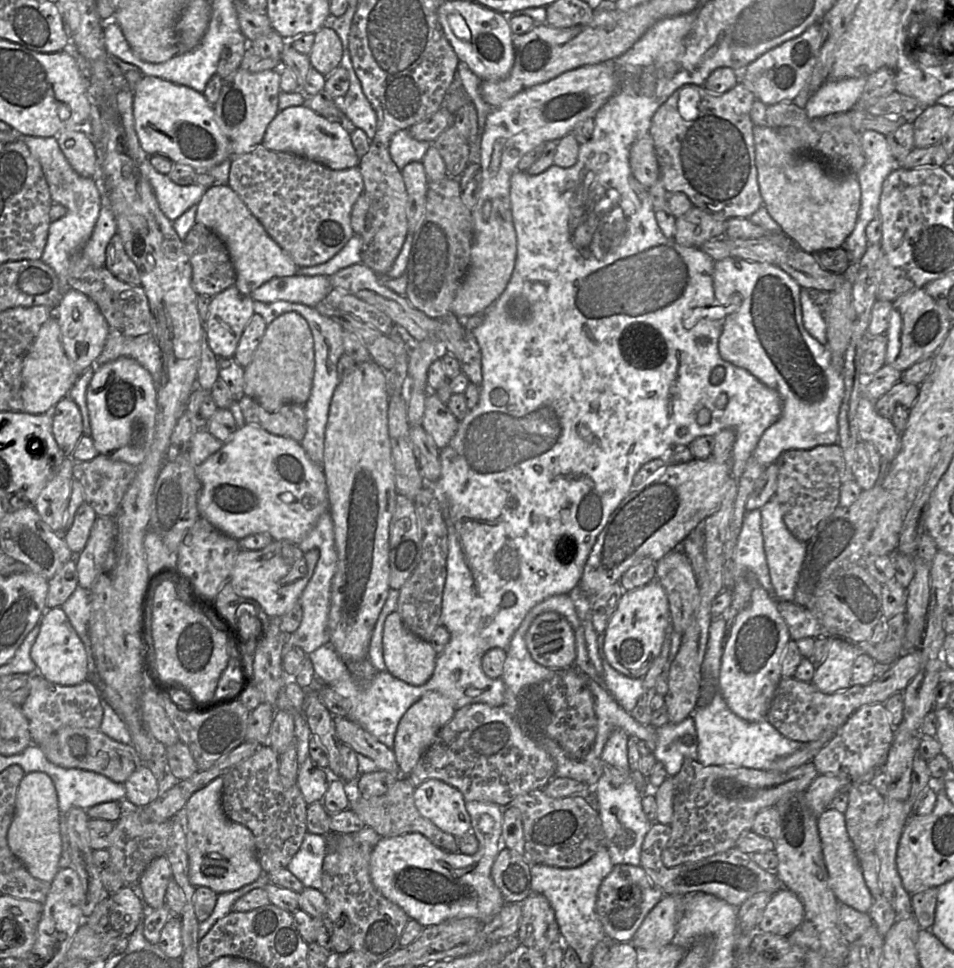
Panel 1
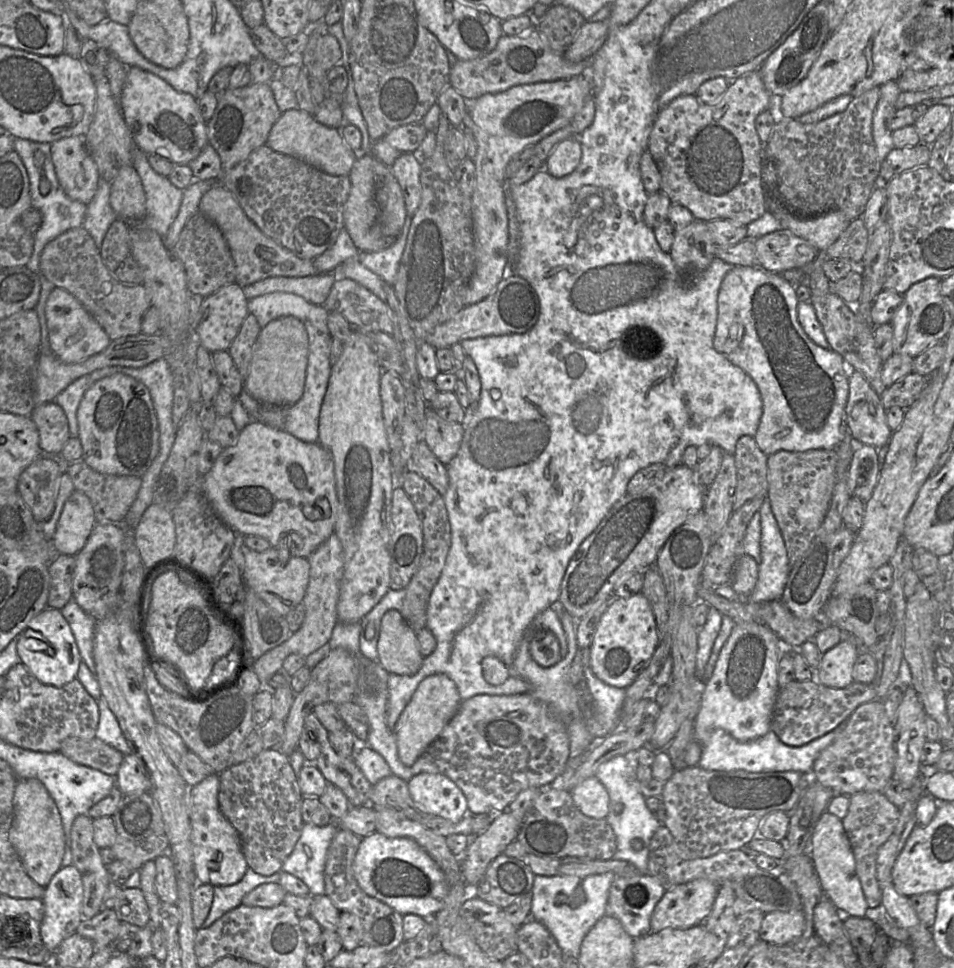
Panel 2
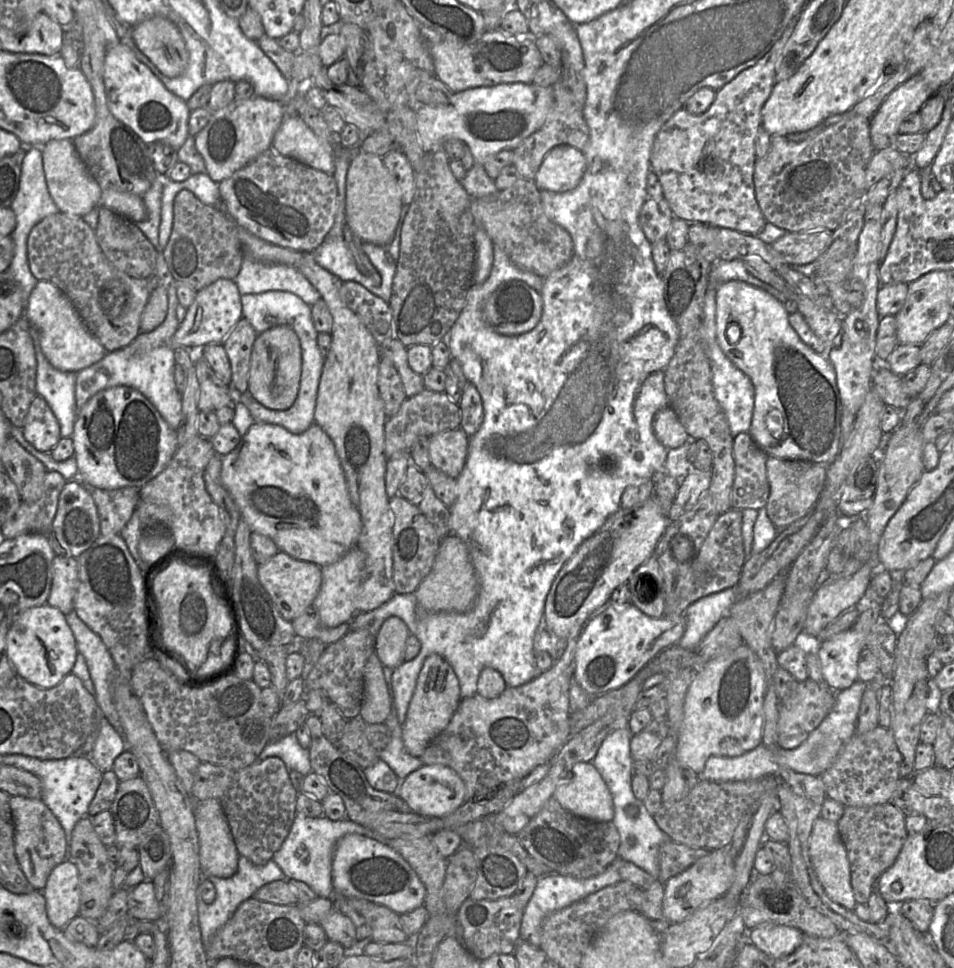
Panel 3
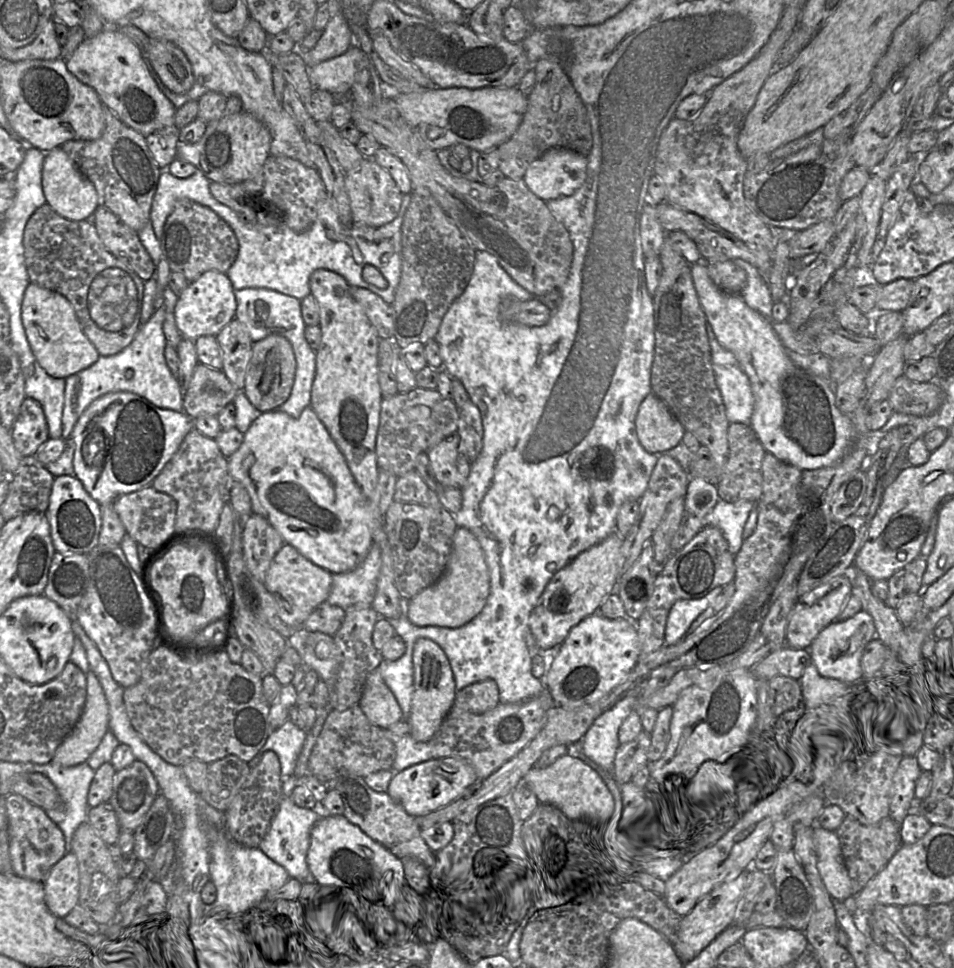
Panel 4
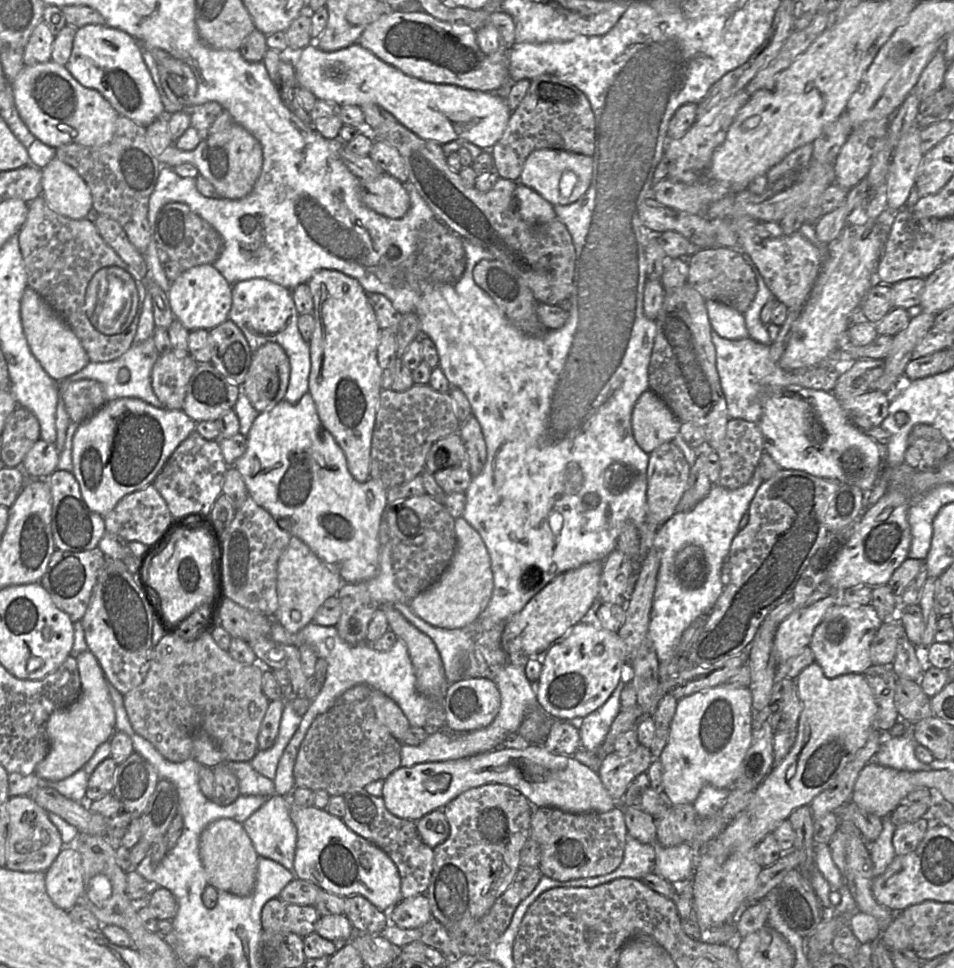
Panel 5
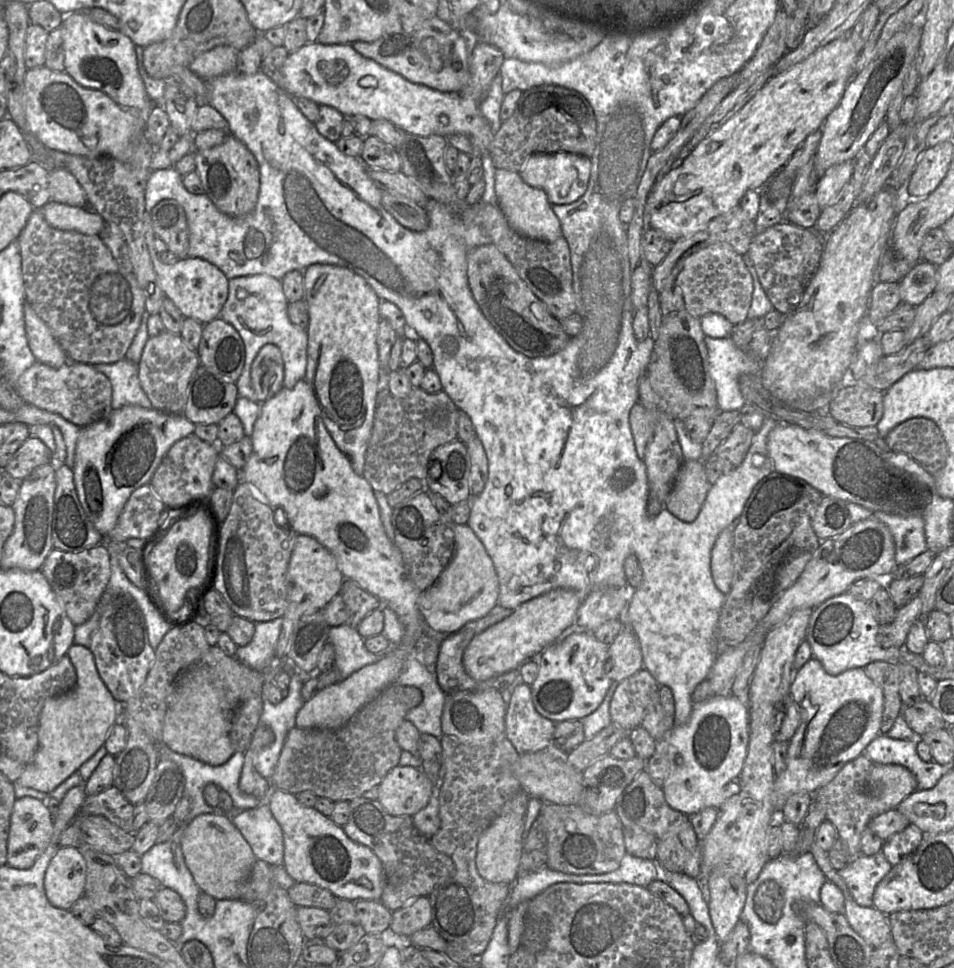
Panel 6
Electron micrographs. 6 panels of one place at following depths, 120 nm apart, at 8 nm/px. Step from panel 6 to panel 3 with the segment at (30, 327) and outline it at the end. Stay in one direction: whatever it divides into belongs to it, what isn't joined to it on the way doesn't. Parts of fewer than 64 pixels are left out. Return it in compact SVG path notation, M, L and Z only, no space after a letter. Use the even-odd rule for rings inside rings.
M38 281L33 288L26 305L26 319L38 330L46 359L59 371L78 373L100 361L107 353L89 332L69 298L48 281Z

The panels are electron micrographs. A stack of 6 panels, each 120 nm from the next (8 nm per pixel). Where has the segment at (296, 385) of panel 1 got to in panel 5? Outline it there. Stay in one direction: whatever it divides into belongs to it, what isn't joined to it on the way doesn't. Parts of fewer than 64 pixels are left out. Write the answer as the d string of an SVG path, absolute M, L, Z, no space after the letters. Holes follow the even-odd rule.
M267 342L252 353L241 391L261 413L284 399L289 377L290 362L284 349L275 342Z

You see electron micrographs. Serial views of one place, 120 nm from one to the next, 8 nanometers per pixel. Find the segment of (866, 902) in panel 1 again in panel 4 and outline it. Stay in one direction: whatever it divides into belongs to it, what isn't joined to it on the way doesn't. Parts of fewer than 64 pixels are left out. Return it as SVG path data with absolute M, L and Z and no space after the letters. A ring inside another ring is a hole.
M813 826L813 841L821 879L832 898L843 902L852 896L851 883L835 831Z

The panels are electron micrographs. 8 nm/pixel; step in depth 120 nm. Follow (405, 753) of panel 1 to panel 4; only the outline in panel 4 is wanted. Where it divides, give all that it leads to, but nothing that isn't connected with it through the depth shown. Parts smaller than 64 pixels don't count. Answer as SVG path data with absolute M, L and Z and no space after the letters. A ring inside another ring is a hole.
M418 638L412 654L414 691L410 713L406 721L410 726L410 736L414 740L428 742L453 707L456 695L455 680L446 654L433 640Z

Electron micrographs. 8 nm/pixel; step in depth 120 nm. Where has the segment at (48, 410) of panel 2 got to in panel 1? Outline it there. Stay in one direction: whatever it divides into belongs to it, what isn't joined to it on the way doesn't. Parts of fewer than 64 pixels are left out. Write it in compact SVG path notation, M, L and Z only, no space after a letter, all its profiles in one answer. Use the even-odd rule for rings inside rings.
M68 396L53 407L52 433L66 457L71 455L83 436L81 412L77 404Z

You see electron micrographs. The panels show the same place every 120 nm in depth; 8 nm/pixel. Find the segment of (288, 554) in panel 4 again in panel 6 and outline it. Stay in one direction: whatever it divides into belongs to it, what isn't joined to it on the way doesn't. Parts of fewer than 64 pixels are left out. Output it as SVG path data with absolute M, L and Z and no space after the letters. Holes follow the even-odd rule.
M305 534L296 536L287 570L287 608L282 616L283 624L275 649L277 658L287 655L300 618L322 610L340 593L344 579L335 557L325 546L312 536Z

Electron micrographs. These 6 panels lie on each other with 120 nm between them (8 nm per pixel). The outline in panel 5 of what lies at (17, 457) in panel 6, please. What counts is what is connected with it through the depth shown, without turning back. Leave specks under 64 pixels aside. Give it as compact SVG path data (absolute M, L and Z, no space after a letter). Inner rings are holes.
M39 439L25 455L21 469L28 478L45 478L57 470L60 452L56 445Z

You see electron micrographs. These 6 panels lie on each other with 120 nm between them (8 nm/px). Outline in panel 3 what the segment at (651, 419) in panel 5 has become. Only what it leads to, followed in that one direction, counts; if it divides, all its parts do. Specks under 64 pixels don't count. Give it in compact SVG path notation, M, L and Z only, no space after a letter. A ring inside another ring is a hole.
M669 406L654 415L652 429L656 439L667 449L679 447L690 439L677 414Z

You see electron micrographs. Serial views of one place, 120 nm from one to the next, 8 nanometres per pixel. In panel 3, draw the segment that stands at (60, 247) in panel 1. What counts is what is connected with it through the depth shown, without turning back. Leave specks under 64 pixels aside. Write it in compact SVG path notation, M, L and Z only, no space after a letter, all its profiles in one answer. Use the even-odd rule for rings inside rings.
M23 146L24 155L22 159L22 165L21 165L21 174L20 174L20 181L19 181L19 188L18 192L12 201L10 205L10 209L14 212L16 217L16 225L12 233L10 234L10 237L12 238L14 242L14 255L12 258L12 261L6 271L8 271L13 278L19 283L22 289L22 295L23 295L23 301L24 301L24 316L22 315L22 318L25 318L25 308L27 305L28 298L33 290L33 288L36 286L39 280L37 280L33 274L31 273L29 269L28 264L28 258L27 258L27 238L31 231L31 229L43 218L45 218L48 215L54 214L59 212L57 206L55 205L53 199L51 198L44 174L43 169L43 157L42 157L42 146Z

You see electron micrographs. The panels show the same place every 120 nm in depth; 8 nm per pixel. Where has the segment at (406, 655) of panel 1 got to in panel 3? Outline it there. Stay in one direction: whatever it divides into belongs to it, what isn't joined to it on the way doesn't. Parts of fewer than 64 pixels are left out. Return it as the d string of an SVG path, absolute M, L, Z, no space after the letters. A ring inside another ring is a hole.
M397 616L387 618L376 635L375 651L384 666L394 669L405 661L406 640L410 635L406 623Z

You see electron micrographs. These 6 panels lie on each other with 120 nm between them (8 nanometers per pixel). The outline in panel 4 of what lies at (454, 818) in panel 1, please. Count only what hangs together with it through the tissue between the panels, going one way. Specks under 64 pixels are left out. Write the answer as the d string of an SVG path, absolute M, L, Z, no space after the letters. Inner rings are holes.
M452 757L430 759L400 772L394 772L387 793L403 806L407 814L417 818L449 805L478 781L473 767L463 759Z

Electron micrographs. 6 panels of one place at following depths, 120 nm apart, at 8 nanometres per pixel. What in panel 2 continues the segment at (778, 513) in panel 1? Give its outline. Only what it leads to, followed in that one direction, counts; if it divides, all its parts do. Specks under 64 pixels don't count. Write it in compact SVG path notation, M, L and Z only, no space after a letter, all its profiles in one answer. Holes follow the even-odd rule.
M767 497L758 512L761 518L761 562L758 564L758 579L751 594L742 599L752 602L779 600L791 567L783 536Z

